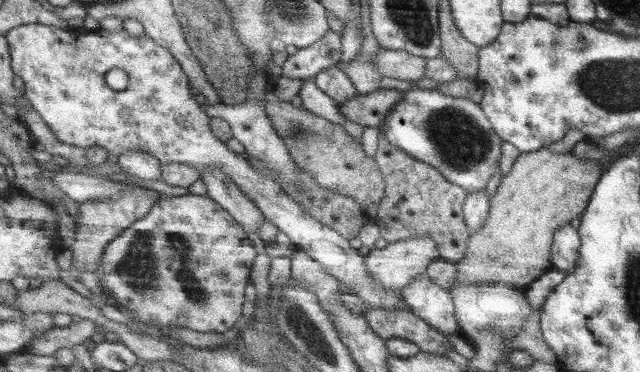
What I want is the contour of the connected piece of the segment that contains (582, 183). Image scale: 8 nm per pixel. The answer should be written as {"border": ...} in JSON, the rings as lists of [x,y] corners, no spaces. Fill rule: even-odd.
{"border":[[[541,147],[539,151],[522,153],[516,160],[513,162],[509,173],[506,176],[501,177],[501,182],[497,186],[497,191],[489,199],[489,209],[488,209],[488,219],[485,220],[485,223],[479,228],[476,232],[469,235],[467,239],[467,251],[465,251],[465,256],[454,262],[455,266],[455,280],[453,280],[453,287],[463,287],[463,286],[480,286],[480,284],[485,283],[504,283],[510,286],[513,289],[524,290],[526,286],[534,282],[539,276],[542,276],[547,270],[551,268],[550,263],[550,254],[551,254],[551,245],[553,244],[553,233],[559,226],[564,226],[569,224],[571,219],[579,217],[587,207],[587,201],[594,190],[597,180],[601,177],[601,174],[607,166],[607,164],[598,163],[598,160],[582,160],[574,156],[570,152],[565,152],[564,154],[554,153],[553,150],[549,147]]]}

